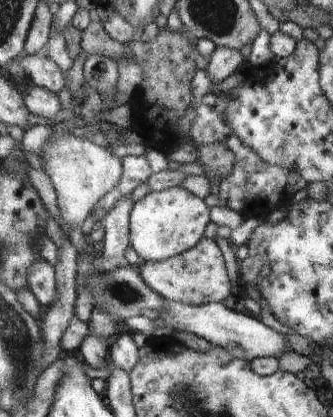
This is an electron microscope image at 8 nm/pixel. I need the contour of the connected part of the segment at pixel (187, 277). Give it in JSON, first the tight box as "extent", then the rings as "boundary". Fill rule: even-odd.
{"extent":[141,237,231,305],"boundary":[[[202,237],[196,246],[182,254],[161,260],[141,262],[142,280],[161,297],[168,301],[187,305],[205,305],[222,303],[231,295],[230,279],[224,263],[224,257],[216,241]]]}

